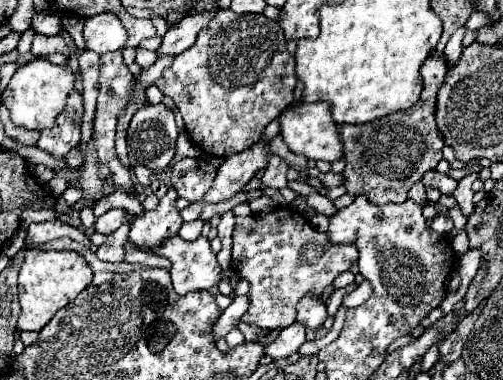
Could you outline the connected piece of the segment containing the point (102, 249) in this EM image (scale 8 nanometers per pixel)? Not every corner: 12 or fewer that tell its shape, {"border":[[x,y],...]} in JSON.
{"border":[[131,224],[107,236],[97,248],[105,262],[121,262],[125,258],[125,240]]}

